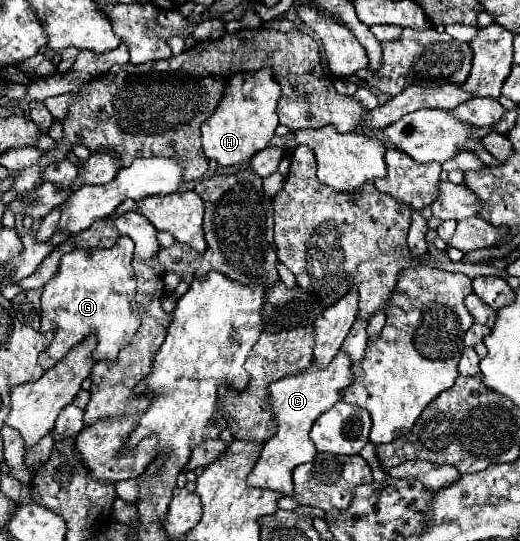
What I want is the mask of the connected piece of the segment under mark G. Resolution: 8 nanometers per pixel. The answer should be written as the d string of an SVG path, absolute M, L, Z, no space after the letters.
M127 236L119 238L113 248L107 248L107 250L99 250L99 248L83 248L81 250L79 248L61 258L59 272L55 274L53 280L49 280L45 284L43 294L41 294L41 310L43 310L41 312L41 328L53 326L53 334L55 334L53 342L45 350L45 354L49 358L61 360L63 356L67 356L67 352L71 348L75 348L75 344L81 344L83 338L89 334L97 336L97 348L95 348L95 358L93 358L95 362L99 362L99 360L115 362L119 352L123 348L127 348L131 336L139 328L139 316L133 316L133 312L135 312L135 276L133 276L131 258L133 258L133 242Z

